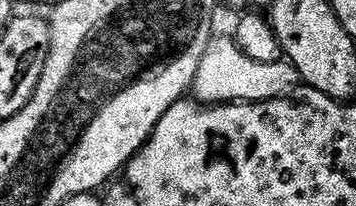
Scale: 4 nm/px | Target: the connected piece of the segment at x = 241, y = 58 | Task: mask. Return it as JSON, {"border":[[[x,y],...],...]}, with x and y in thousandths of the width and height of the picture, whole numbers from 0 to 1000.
{"border":[[[601,180],[576,228],[559,330],[542,374],[539,451],[567,500],[736,495],[742,476],[787,476],[837,413],[834,335],[809,311],[705,291],[666,228],[652,180]]]}

